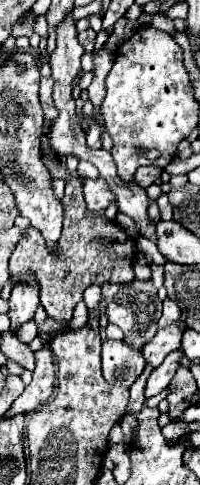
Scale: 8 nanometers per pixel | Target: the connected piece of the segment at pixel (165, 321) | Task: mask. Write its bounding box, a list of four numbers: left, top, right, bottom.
[158,298,182,328]

